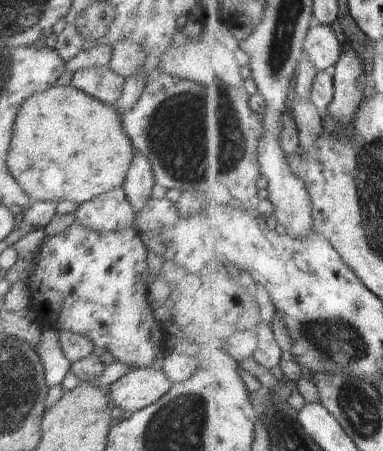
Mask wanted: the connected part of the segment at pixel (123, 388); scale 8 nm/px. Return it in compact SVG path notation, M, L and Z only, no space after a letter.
M147 367L135 368L123 375L106 391L112 405L119 406L123 412L135 412L161 399L171 386L160 367Z

